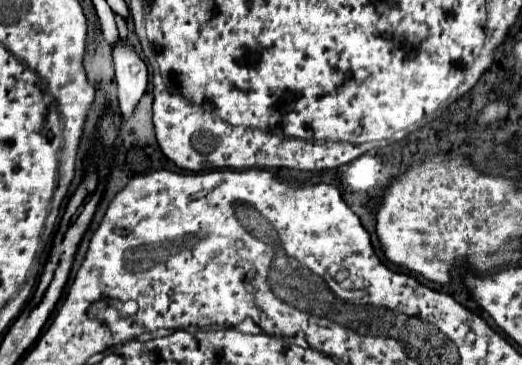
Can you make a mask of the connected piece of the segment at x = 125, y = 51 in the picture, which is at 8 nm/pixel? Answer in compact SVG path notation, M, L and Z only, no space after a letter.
M125 40L115 42L113 62L119 86L119 108L123 118L129 118L147 88L147 66Z

